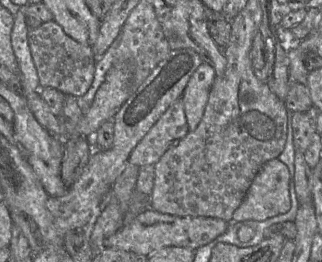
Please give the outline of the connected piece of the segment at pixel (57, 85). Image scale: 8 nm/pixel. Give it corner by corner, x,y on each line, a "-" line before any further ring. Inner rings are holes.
54,20
30,29
28,43
40,88
54,88
75,98
83,96
88,91
93,81
96,63
91,47
69,37

